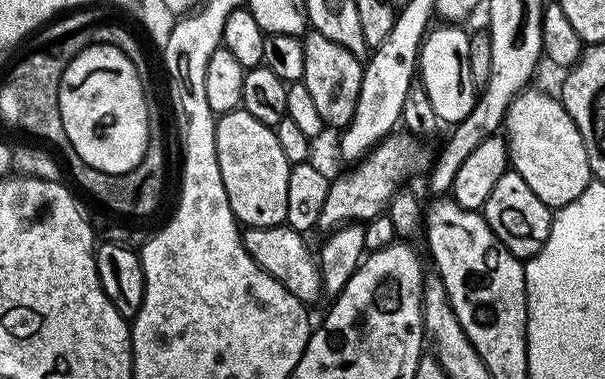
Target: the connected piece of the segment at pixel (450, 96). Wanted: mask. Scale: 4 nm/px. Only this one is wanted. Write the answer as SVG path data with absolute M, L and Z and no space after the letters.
M462 26L431 27L422 39L422 49L418 55L417 75L428 94L428 102L432 102L432 110L436 110L439 121L443 125L453 126L468 118L474 109L476 89L472 82L472 70L468 67L468 46L471 33L465 32Z

